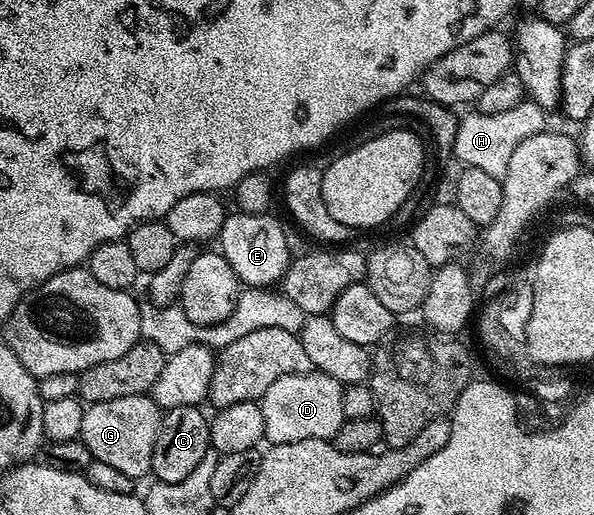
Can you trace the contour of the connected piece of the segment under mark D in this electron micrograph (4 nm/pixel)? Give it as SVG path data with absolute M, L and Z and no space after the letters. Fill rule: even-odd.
M315 369L305 375L278 377L278 381L274 381L258 401L262 409L265 440L272 445L307 439L331 440L345 420L343 392L344 387L337 379Z

